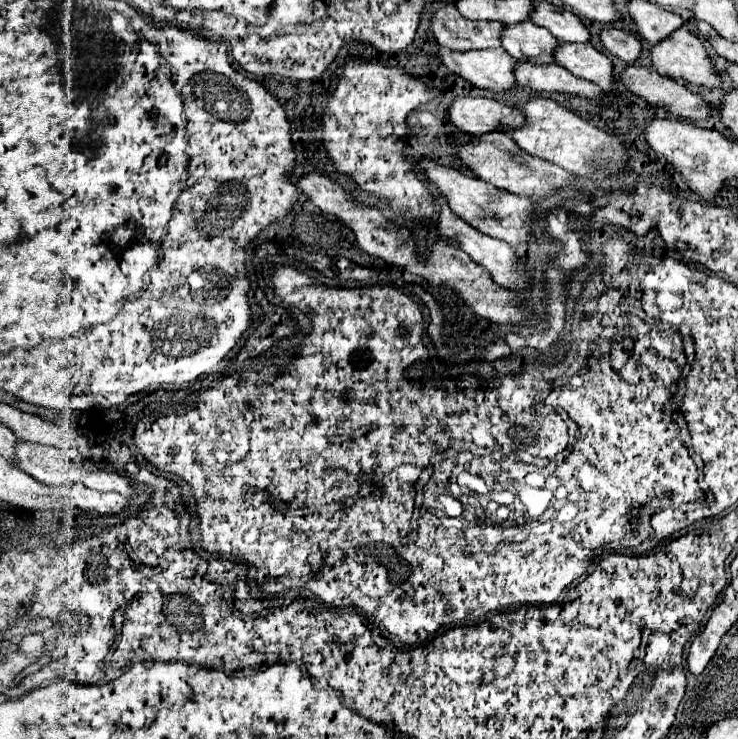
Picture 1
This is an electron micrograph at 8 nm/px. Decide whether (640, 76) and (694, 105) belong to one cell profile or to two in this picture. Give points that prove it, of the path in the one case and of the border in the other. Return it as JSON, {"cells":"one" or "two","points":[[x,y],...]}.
{"cells":"one","points":[[666,95]]}

